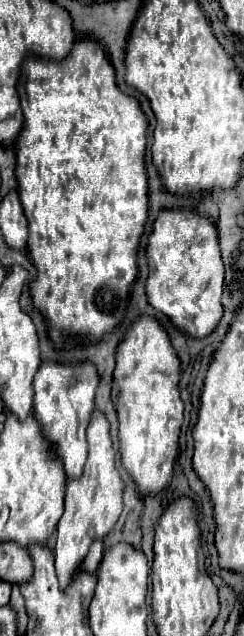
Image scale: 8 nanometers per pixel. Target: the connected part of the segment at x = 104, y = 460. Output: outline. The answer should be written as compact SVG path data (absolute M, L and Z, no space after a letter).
M95 409L87 429L89 457L83 469L83 475L69 479L65 487L65 511L57 525L57 545L55 545L55 569L61 587L67 587L77 565L87 555L93 541L103 539L115 525L123 509L123 481L115 467L115 451L109 435L109 421L105 415Z

